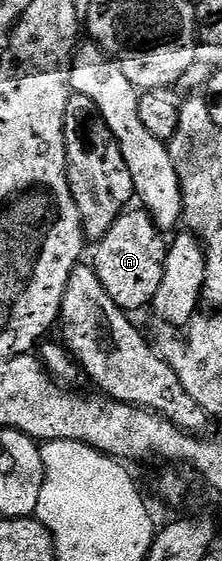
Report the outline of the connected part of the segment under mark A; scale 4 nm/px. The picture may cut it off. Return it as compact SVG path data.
M128 210L116 218L113 226L95 245L93 267L101 286L117 302L117 306L128 314L136 314L143 307L154 305L157 286L165 275L165 258L168 241L164 233L151 221L151 215L145 210Z

